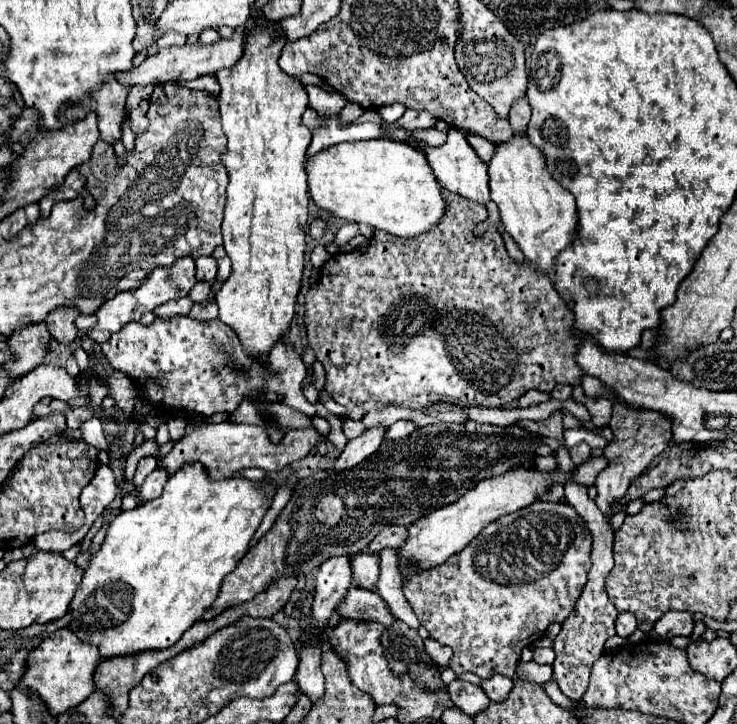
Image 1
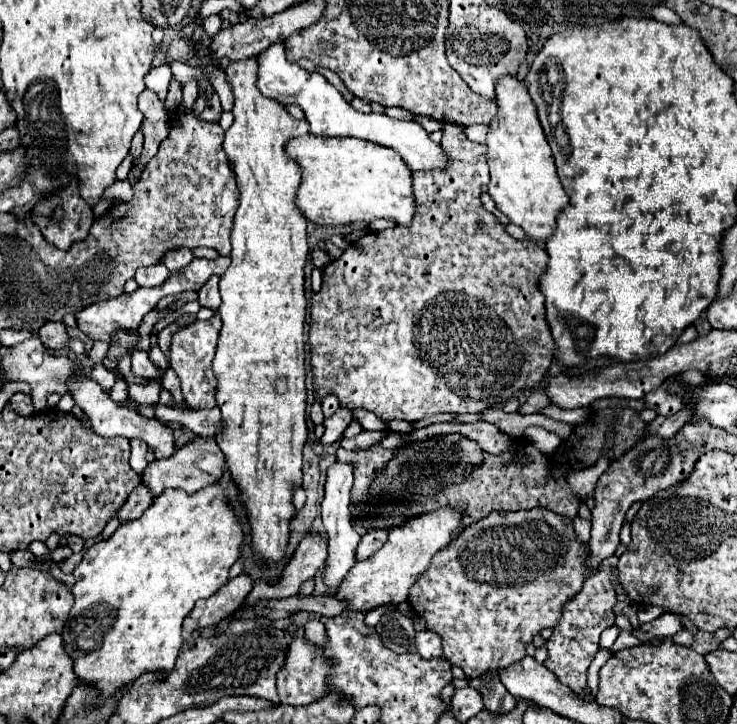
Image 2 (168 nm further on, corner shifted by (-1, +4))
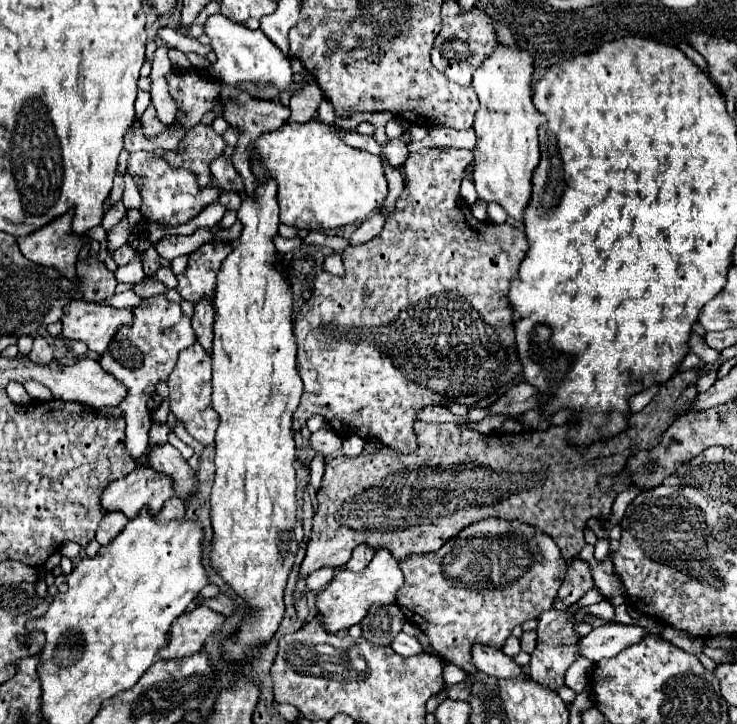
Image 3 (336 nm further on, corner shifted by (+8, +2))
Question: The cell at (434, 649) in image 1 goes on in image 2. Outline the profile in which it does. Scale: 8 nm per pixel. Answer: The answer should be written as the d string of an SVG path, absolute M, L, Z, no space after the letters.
M421 631L415 635L415 647L417 653L423 659L433 659L433 657L441 657L441 637L433 631Z

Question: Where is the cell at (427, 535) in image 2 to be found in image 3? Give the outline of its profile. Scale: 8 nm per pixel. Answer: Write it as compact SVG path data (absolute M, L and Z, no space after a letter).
M380 547L372 561L360 573L352 573L348 569L340 569L334 579L326 585L324 591L316 597L316 607L322 613L322 621L330 633L340 629L350 629L360 623L372 605L392 605L396 603L396 593L404 583L404 575L400 569L400 561L390 553L390 549Z

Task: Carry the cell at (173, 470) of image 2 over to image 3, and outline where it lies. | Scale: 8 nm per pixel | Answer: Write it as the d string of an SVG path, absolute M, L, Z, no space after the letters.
M140 465L130 475L106 487L102 493L102 507L106 507L106 511L126 511L126 517L132 519L142 507L148 507L150 513L156 515L174 495L172 477Z

